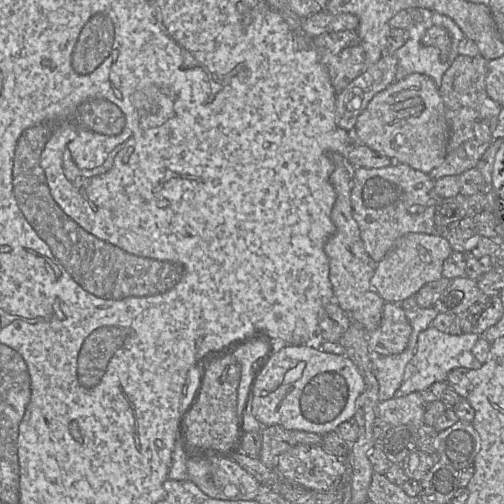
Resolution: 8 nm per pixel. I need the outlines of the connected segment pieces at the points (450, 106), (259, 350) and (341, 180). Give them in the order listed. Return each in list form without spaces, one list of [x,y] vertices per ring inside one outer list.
[[[480,54],[475,57],[458,55],[442,77],[439,92],[445,106],[449,141],[443,163],[428,173],[434,181],[444,176],[460,175],[476,167],[493,141],[492,133],[502,107],[487,94],[487,63]]]
[[[258,337],[241,346],[234,352],[235,358],[241,365],[241,379],[238,388],[238,415],[245,407],[250,385],[256,368],[267,354],[267,345],[263,338]]]
[[[331,154],[333,171],[330,182],[336,192],[336,201],[331,211],[335,226],[334,233],[325,243],[324,250],[329,261],[329,278],[334,292],[334,300],[351,317],[359,322],[367,332],[374,331],[380,324],[385,304],[383,298],[371,285],[377,263],[365,250],[358,224],[353,217],[351,206],[351,187],[353,168],[343,155]]]

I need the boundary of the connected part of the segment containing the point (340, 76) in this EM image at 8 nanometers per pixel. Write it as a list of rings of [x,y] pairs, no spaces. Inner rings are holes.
[[[355,30],[321,34],[313,41],[337,95],[366,69],[364,48]]]

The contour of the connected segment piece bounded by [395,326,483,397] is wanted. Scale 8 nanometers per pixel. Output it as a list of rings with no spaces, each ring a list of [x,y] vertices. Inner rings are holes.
[[[434,326],[428,327],[418,336],[416,353],[405,368],[402,384],[395,396],[402,397],[413,392],[422,392],[436,382],[447,381],[449,373],[456,368],[468,370],[481,368],[483,364],[472,353],[472,348],[480,337],[482,336],[477,333],[451,335]]]

